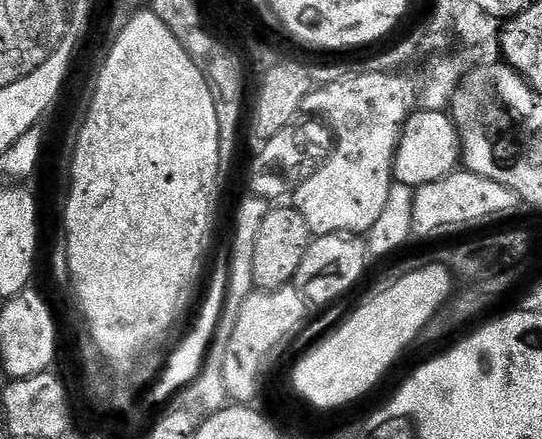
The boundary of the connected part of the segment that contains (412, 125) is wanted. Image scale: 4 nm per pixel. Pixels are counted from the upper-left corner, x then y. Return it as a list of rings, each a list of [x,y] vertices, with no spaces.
[[[418,109],[405,122],[405,131],[397,145],[393,157],[393,180],[411,187],[431,184],[443,180],[443,176],[453,173],[463,162],[463,139],[457,123],[445,110]]]

